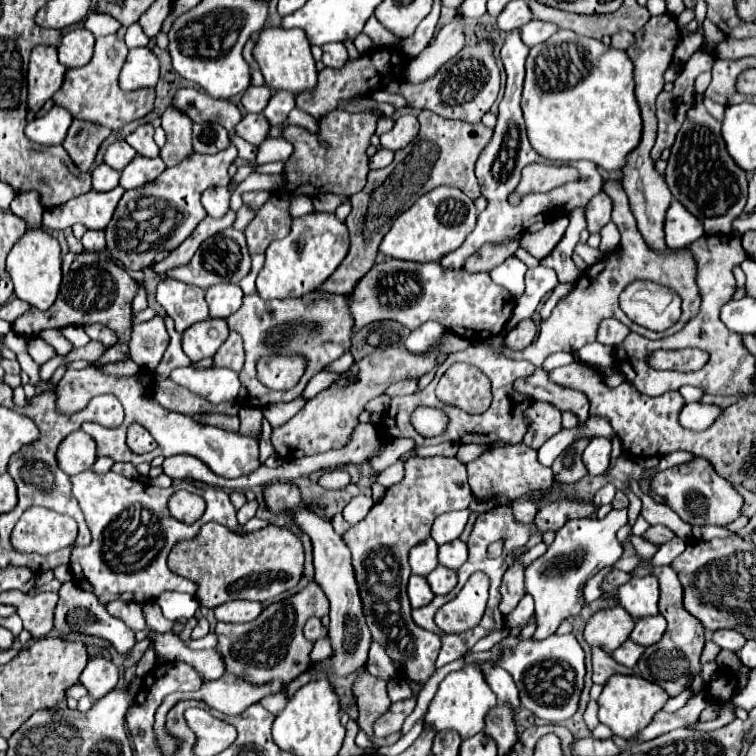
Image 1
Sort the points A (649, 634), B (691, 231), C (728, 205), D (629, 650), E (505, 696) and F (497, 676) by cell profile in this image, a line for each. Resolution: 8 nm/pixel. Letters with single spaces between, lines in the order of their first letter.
A
B
C
D
E F

